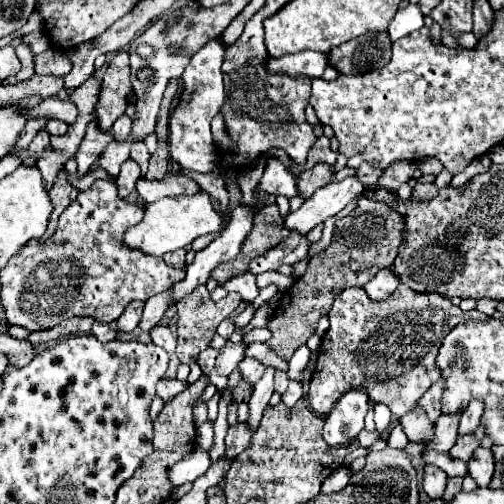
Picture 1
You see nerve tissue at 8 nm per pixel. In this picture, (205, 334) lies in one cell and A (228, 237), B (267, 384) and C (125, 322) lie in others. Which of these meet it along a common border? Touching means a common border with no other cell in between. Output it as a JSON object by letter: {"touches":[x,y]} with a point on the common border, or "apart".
{"A":{"touches":[190,292]},"B":"apart","C":"apart"}

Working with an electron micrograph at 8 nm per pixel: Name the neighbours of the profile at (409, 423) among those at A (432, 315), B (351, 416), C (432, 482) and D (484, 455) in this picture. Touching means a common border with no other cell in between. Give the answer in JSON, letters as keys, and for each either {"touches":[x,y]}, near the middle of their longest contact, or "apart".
{"A":{"touches":[407,411]},"B":"apart","C":"apart","D":"apart"}

